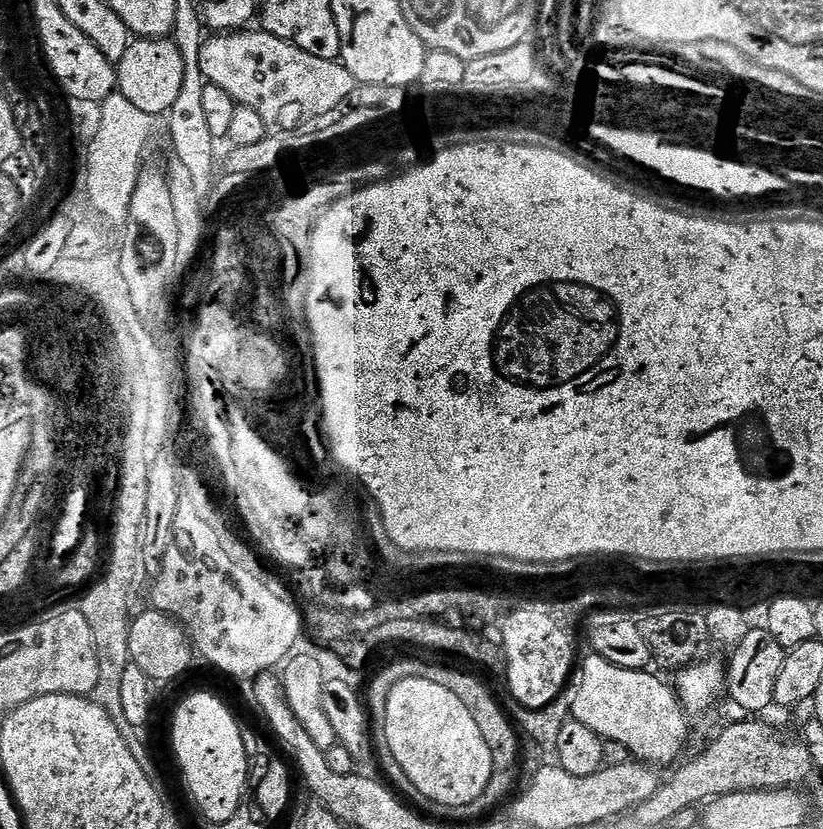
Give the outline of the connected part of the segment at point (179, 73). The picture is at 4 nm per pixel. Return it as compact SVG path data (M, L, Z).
M136 38L131 41L126 54L119 60L116 70L118 92L146 114L163 117L178 102L186 81L186 59L176 43L168 38Z

